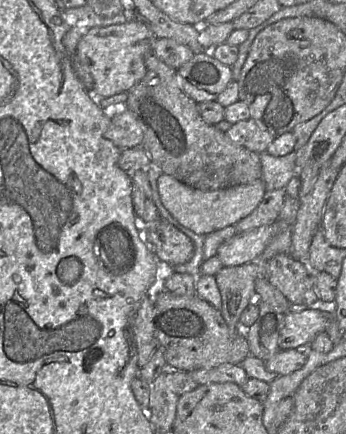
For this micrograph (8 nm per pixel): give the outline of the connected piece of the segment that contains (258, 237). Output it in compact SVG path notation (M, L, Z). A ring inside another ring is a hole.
M279 221L236 233L218 248L217 256L224 266L239 266L258 261L274 235L280 230Z

